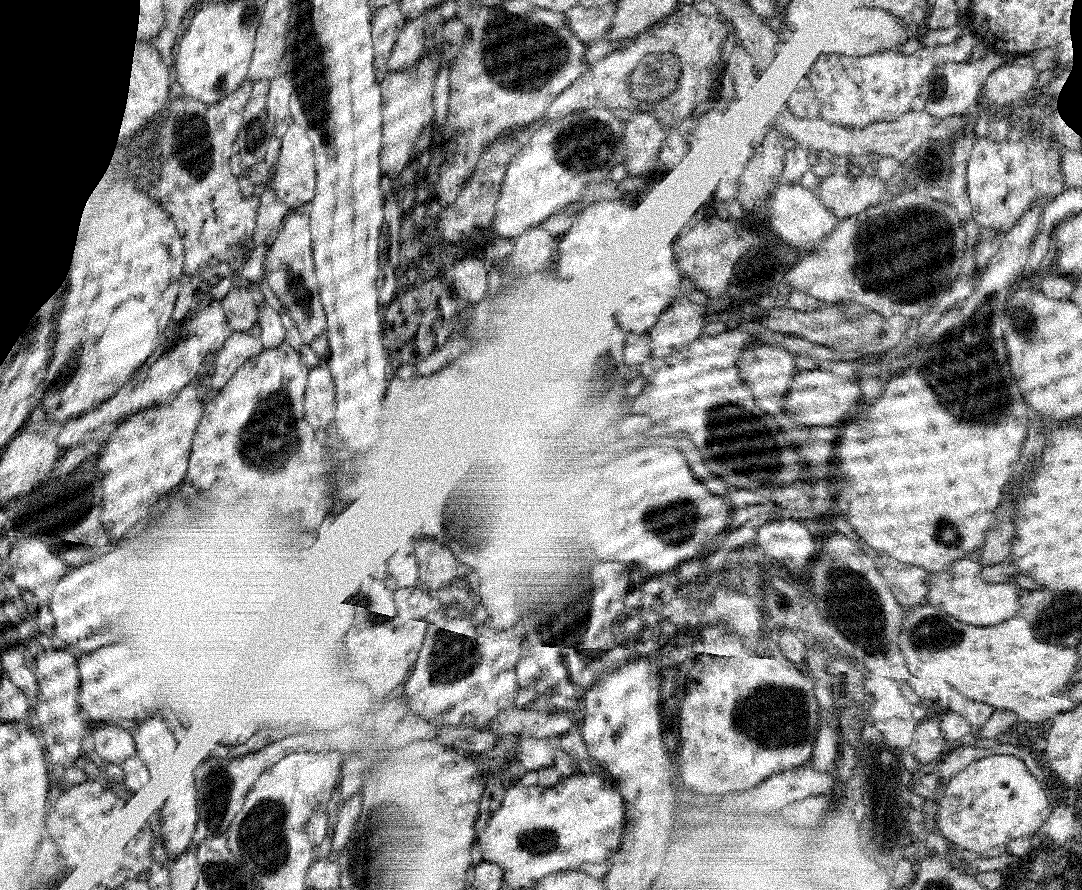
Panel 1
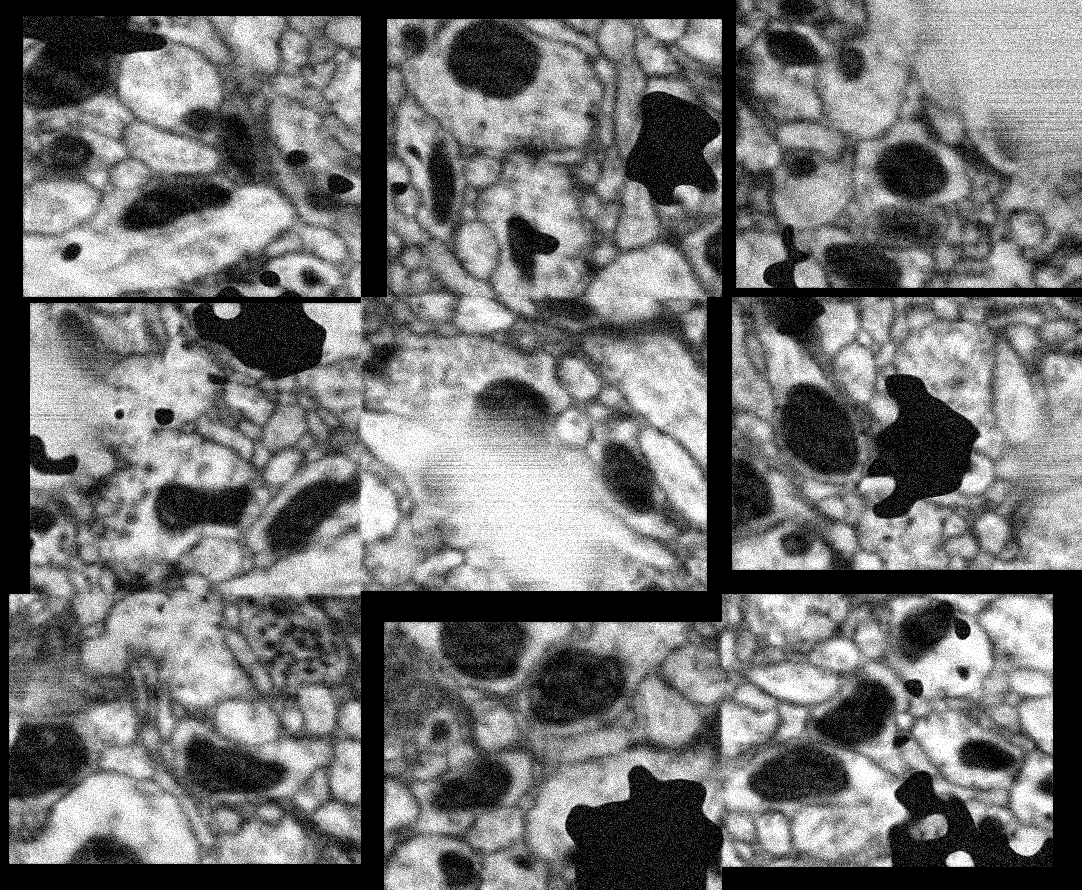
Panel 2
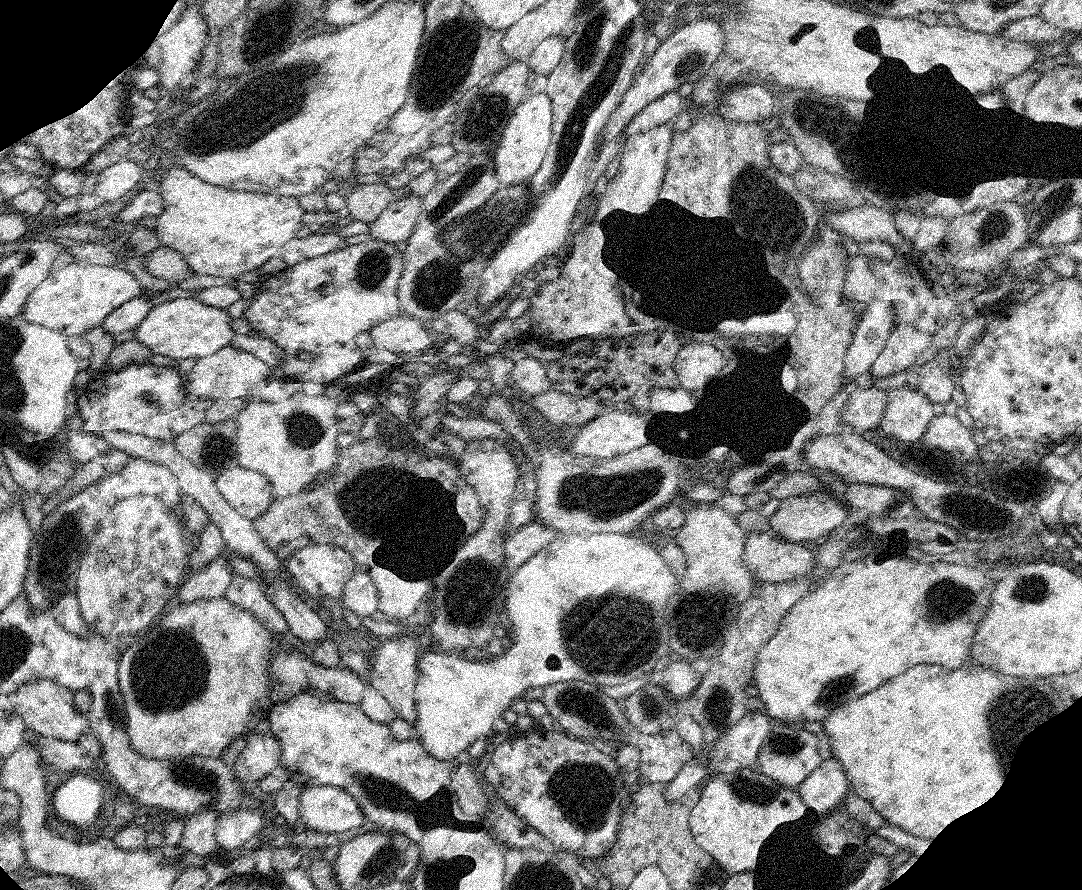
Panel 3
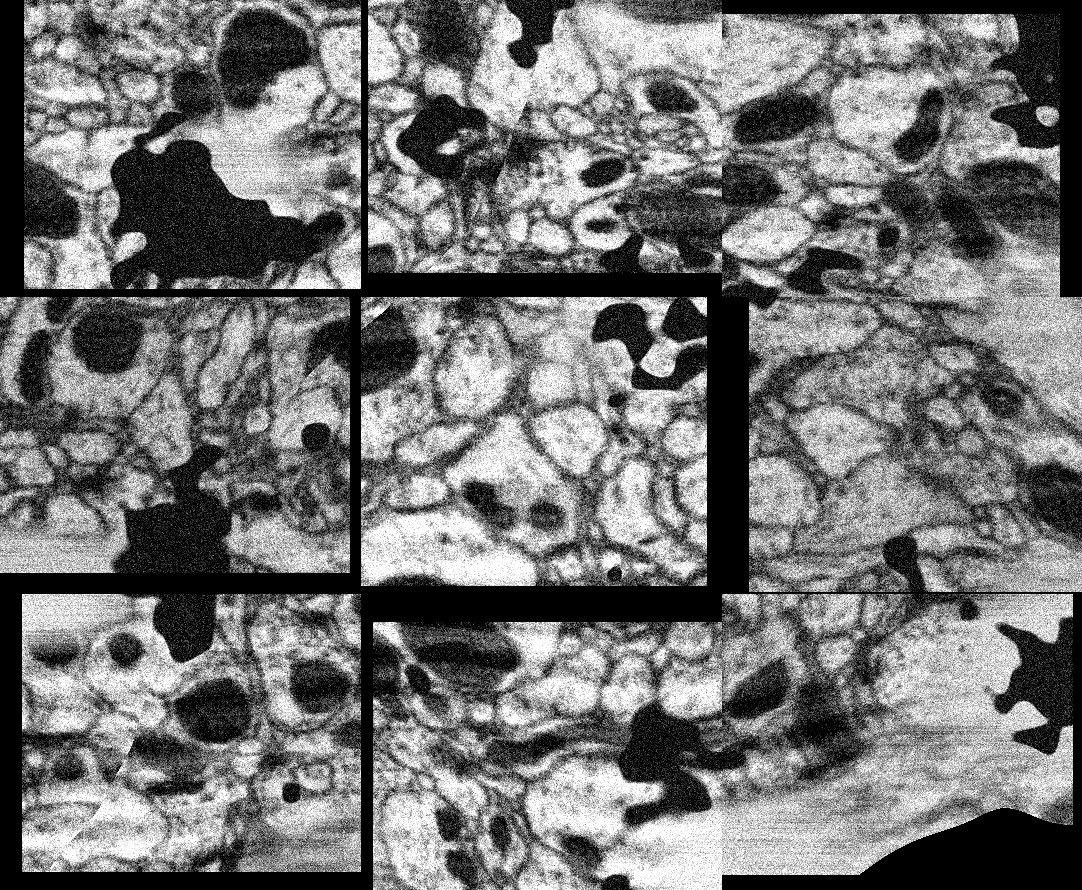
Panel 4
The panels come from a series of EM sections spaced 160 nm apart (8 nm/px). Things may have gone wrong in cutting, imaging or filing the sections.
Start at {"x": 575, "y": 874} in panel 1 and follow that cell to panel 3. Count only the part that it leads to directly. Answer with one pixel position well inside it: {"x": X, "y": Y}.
{"x": 330, "y": 808}

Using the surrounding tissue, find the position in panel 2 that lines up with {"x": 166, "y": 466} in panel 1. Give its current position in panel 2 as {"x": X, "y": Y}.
{"x": 128, "y": 443}

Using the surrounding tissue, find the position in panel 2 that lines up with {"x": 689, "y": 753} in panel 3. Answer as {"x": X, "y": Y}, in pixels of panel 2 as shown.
{"x": 446, "y": 791}

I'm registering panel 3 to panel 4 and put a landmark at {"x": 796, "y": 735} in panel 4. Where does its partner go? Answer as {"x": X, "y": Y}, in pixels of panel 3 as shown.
{"x": 972, "y": 501}

